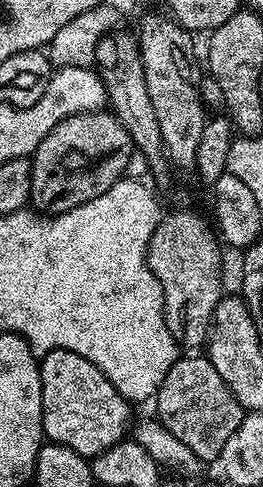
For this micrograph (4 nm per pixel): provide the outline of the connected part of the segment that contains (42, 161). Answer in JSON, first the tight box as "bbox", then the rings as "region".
{"bbox":[30,111,136,215],"region":[[[100,111],[97,113],[79,113],[75,117],[65,119],[53,127],[53,131],[49,131],[49,135],[45,135],[45,139],[41,139],[41,147],[37,147],[37,151],[30,158],[31,163],[31,200],[30,204],[34,206],[40,214],[54,215],[56,213],[64,213],[73,207],[81,207],[81,203],[89,203],[89,199],[97,199],[97,195],[105,195],[105,191],[109,191],[109,187],[113,187],[113,183],[117,183],[124,176],[123,173],[127,169],[127,164],[131,161],[131,153],[136,152],[136,147],[131,142],[129,131],[125,131],[125,127],[115,118],[114,112]]]}

